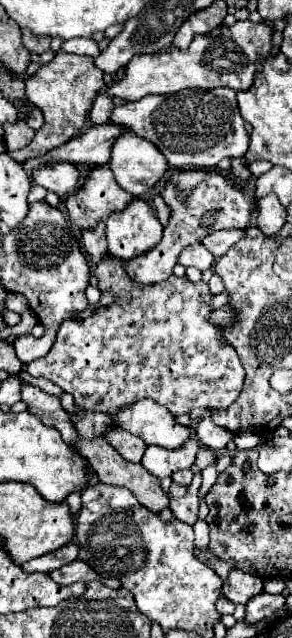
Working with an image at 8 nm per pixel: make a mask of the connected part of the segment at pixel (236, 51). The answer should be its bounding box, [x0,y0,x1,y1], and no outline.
[99,20,271,100]

